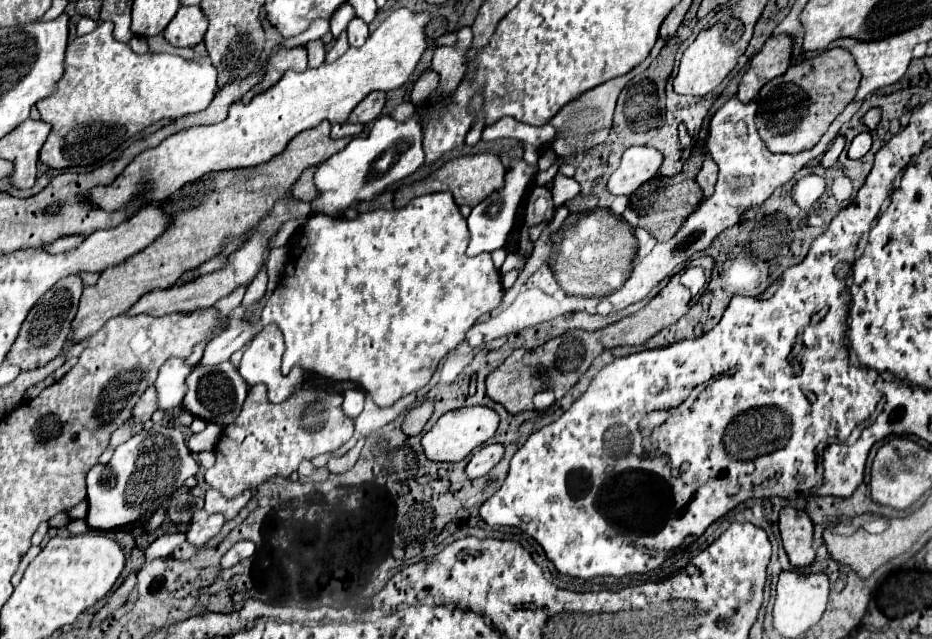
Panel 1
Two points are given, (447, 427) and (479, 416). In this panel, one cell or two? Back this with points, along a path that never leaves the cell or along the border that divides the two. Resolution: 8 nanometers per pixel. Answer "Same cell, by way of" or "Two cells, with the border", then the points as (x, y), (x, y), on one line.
Same cell, by way of (463, 422)

